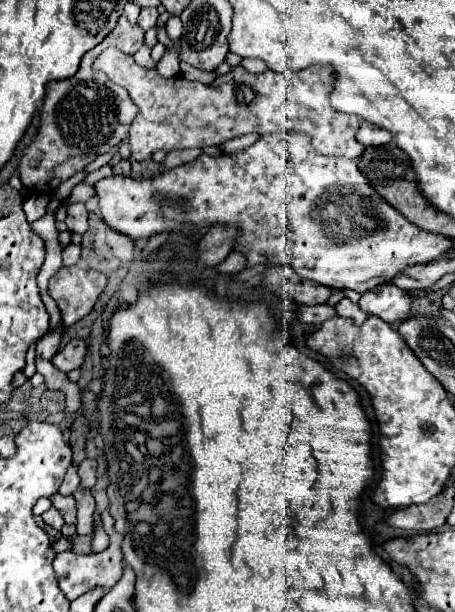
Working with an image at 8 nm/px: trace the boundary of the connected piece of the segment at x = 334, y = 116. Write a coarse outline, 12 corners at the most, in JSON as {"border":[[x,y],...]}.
{"border":[[108,47],[94,61],[138,105],[132,159],[246,133],[310,133],[358,159],[360,117],[330,105],[334,69],[202,85]]}

